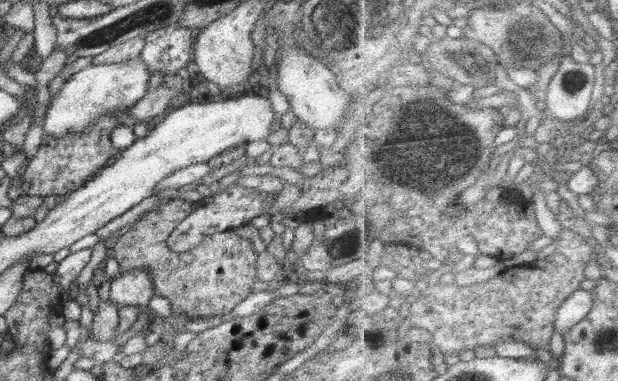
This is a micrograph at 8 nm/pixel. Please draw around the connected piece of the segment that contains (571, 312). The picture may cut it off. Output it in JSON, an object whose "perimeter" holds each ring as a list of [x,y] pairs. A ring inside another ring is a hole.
{"perimeter":[[[580,288],[562,307],[557,320],[557,332],[567,335],[576,325],[579,325],[595,307],[595,293]]]}

